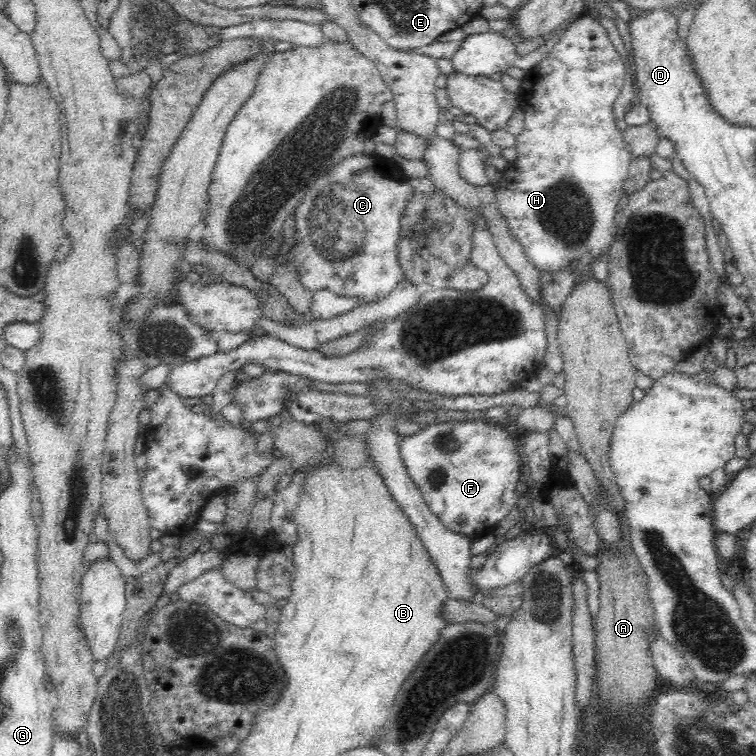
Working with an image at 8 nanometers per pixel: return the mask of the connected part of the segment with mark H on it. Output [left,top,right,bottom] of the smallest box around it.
[494,12,633,280]

